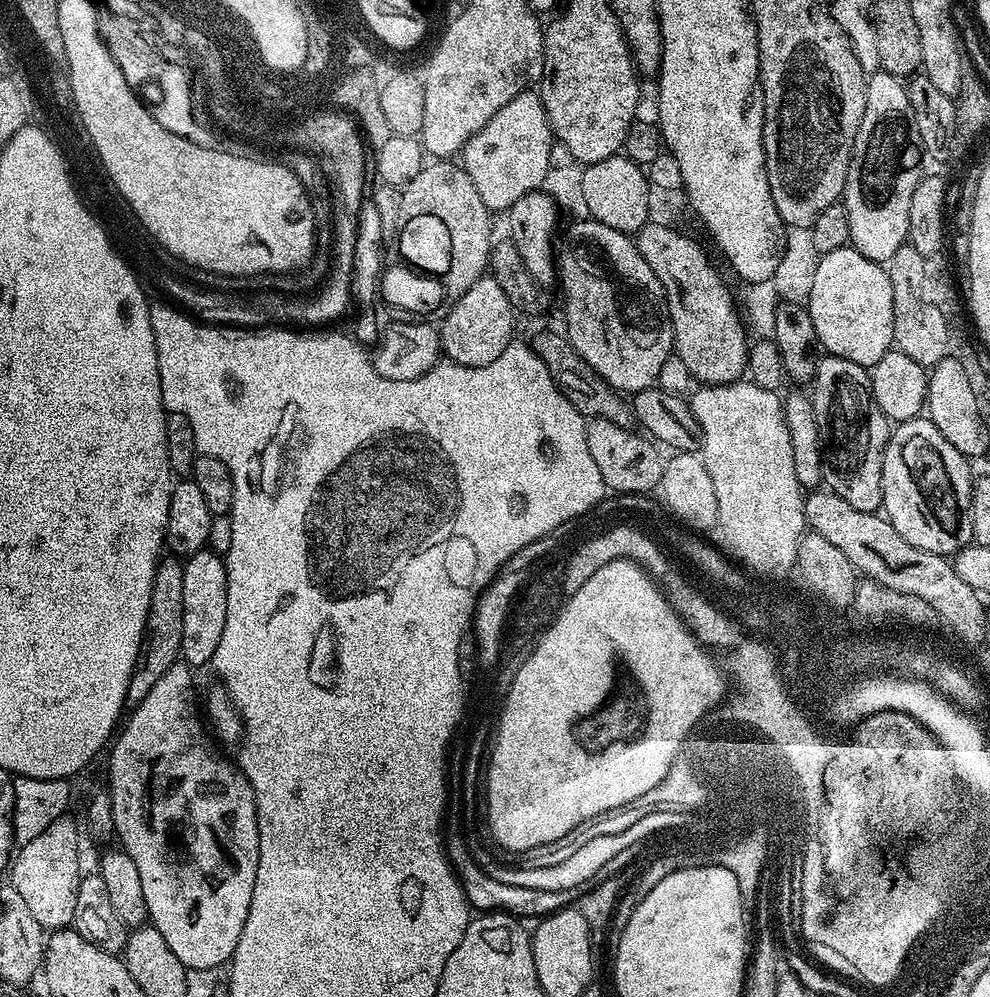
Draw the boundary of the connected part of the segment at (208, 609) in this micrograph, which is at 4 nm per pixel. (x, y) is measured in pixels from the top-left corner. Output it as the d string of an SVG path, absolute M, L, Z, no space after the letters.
M205 548L187 557L183 565L185 572L180 656L189 667L205 667L211 663L226 624L227 563L219 553Z

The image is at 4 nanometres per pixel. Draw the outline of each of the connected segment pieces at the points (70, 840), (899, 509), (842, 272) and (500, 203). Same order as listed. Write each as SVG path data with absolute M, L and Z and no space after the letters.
M62 815L52 822L38 837L19 845L10 864L10 885L18 890L27 909L44 930L69 927L74 921L74 906L78 906L80 869L80 836L76 824Z
M928 418L905 420L891 429L882 462L882 512L894 526L894 530L898 530L898 534L902 534L906 542L910 542L910 546L952 558L972 543L970 490L974 472L968 469L968 465L970 460L967 456L956 450Z
M845 246L821 255L813 274L806 307L814 322L819 347L827 355L846 358L846 362L858 362L858 366L872 369L882 354L894 348L894 290L890 290L888 269L875 264L856 248Z
M536 90L520 92L478 134L464 143L462 167L470 174L478 198L493 213L503 213L514 206L518 198L537 191L550 176L550 150L554 143L552 127L544 109L541 93Z

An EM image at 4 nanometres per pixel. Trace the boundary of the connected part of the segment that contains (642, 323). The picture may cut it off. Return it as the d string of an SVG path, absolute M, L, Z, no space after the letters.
M583 218L584 220L576 220L568 228L568 233L564 236L564 241L559 241L558 255L555 257L558 269L558 289L564 295L564 324L568 327L566 331L566 339L574 350L578 350L578 354L586 361L596 373L621 394L635 394L644 388L651 388L656 384L658 378L658 370L662 370L662 362L666 362L666 358L673 355L674 345L672 342L672 319L668 313L668 303L666 302L666 294L662 282L658 282L658 274L654 274L654 270L650 270L650 262L646 262L646 258L638 250L635 239L629 233L619 232L611 226L606 226L602 222L591 218Z

